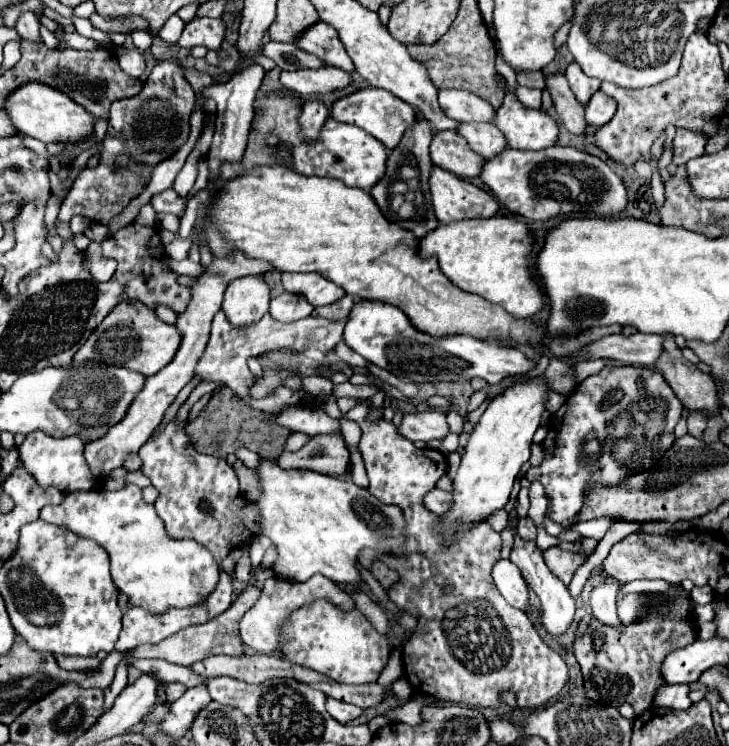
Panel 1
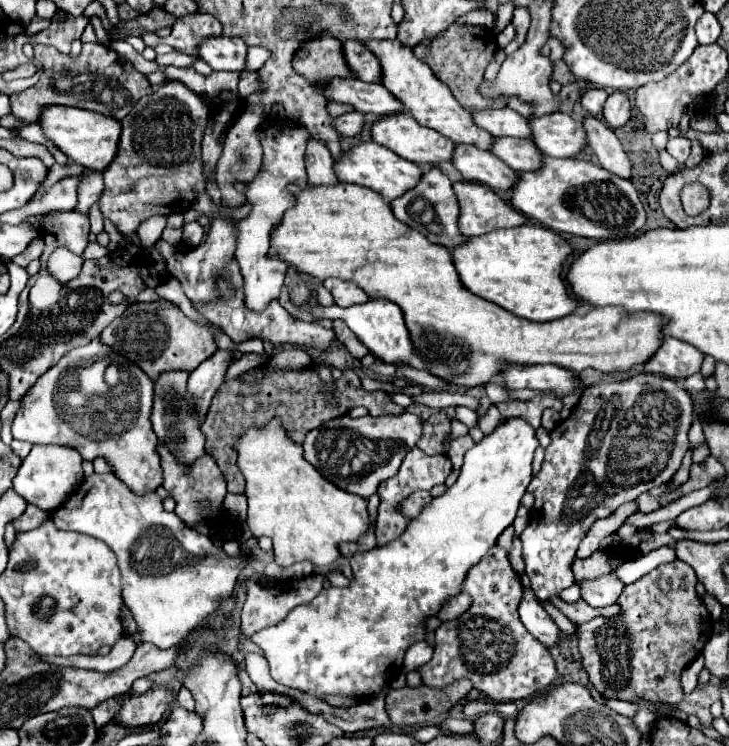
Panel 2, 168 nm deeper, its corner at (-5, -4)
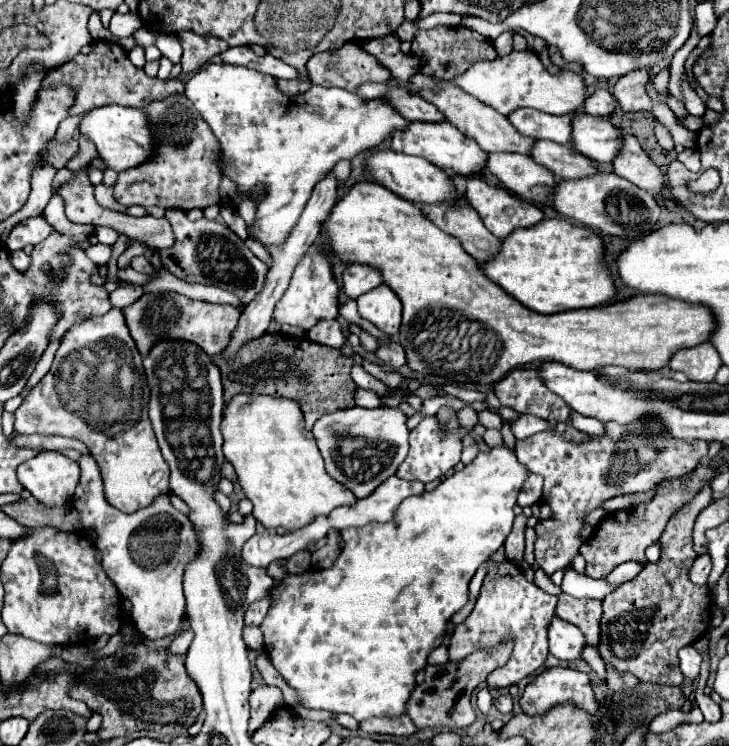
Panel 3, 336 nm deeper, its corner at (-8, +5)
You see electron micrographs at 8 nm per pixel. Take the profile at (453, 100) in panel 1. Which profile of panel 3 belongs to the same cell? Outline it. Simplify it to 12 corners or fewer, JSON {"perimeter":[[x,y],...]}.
{"perimeter":[[536,109],[506,115],[518,133],[562,145],[570,141],[572,115]]}

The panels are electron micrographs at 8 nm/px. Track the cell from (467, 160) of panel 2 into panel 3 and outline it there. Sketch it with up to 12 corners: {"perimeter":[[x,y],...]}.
{"perimeter":[[488,153],[484,171],[536,205],[556,181],[520,153]]}

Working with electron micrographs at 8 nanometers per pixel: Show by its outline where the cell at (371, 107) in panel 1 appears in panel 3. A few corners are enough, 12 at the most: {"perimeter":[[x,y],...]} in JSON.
{"perimeter":[[412,121],[392,149],[476,175],[484,151],[448,121]]}

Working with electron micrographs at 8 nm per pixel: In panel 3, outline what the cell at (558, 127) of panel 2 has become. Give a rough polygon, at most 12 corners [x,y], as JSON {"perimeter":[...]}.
{"perimeter":[[574,113],[570,147],[608,163],[620,131],[608,117]]}

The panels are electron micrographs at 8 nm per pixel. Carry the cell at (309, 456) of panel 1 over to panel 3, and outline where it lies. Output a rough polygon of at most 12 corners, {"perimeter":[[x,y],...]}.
{"perimeter":[[400,407],[328,413],[312,433],[358,499],[408,455]]}

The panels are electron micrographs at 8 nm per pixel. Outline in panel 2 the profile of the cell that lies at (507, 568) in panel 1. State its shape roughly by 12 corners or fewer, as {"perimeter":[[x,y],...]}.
{"perimeter":[[525,588],[519,616],[525,628],[553,648],[561,630]]}

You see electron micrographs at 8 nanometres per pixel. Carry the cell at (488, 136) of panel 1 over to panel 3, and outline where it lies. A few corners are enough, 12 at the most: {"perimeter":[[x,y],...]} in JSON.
{"perimeter":[[536,141],[530,157],[556,177],[596,173],[588,157],[554,141]]}

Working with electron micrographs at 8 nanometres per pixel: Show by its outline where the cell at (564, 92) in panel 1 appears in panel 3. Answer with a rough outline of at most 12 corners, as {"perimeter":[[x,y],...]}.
{"perimeter":[[622,131],[614,173],[650,191],[662,189],[662,173],[636,137]]}

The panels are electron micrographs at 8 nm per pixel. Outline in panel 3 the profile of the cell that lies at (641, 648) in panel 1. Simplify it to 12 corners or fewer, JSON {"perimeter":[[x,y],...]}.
{"perimeter":[[702,487],[660,537],[662,555],[602,601],[600,657],[680,685],[678,651],[710,627],[688,571]]}

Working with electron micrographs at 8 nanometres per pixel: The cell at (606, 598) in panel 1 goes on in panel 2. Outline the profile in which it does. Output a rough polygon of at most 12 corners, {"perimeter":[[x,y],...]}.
{"perimeter":[[615,574],[577,582],[593,608],[615,604],[625,586]]}

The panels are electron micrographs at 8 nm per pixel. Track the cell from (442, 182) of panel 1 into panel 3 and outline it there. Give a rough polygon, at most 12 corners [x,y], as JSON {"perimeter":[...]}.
{"perimeter":[[466,177],[466,199],[498,239],[544,215],[482,177]]}

